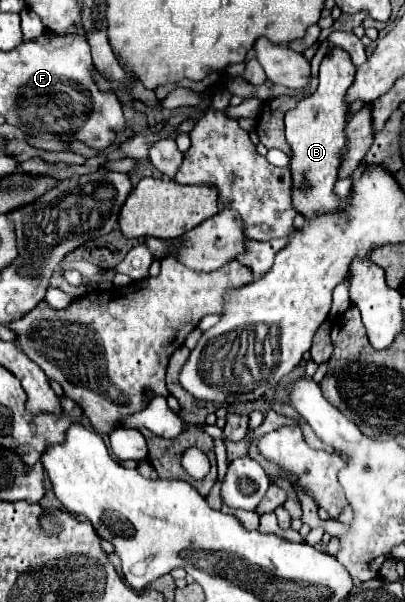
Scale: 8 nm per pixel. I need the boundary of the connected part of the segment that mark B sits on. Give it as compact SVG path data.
M332 47L320 63L318 89L286 113L286 139L292 147L292 203L304 219L312 219L318 213L332 213L340 209L340 199L332 193L332 187L336 183L340 155L346 149L344 129L348 123L348 105L344 103L344 97L354 81L354 73L356 67L350 55L344 49Z

